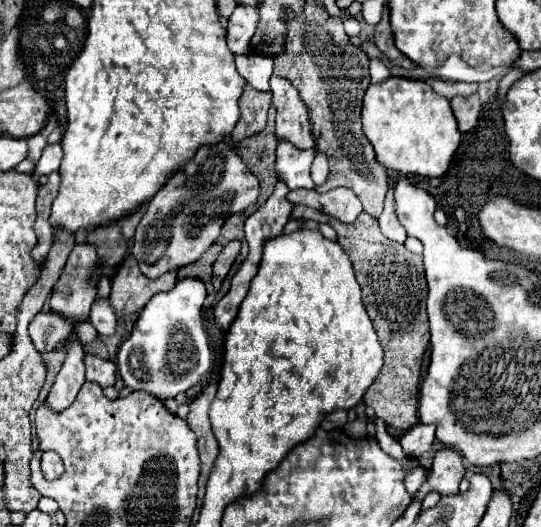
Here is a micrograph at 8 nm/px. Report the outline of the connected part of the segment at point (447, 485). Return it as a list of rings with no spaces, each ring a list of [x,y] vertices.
[[[451,449],[437,451],[433,459],[431,475],[412,497],[412,502],[423,500],[431,491],[437,491],[441,495],[455,495],[459,491],[459,483],[463,475],[465,475],[465,467],[457,451],[451,451]]]

